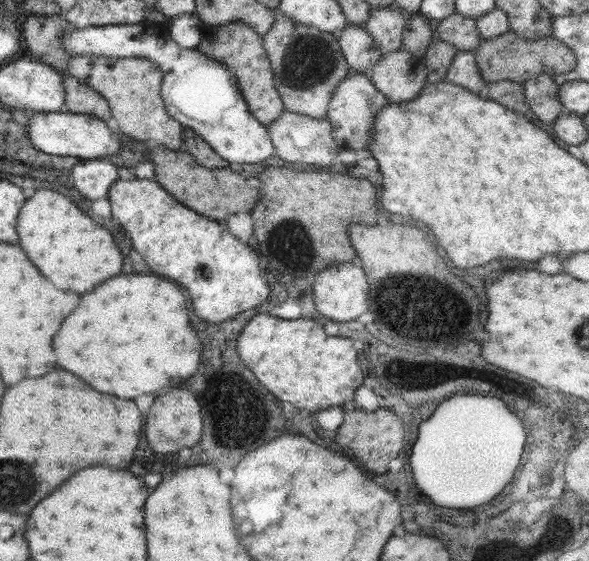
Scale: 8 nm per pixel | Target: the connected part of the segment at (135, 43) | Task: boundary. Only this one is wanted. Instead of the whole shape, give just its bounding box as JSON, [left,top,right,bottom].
[61,21,274,164]

